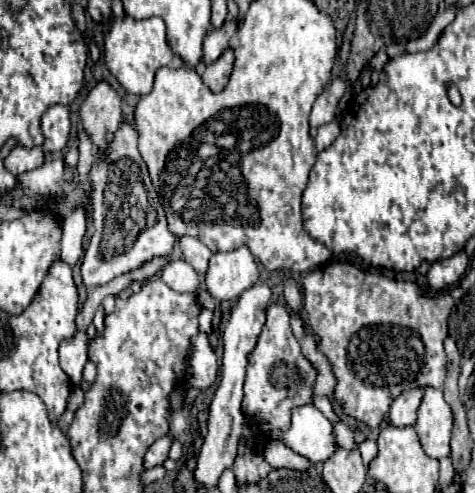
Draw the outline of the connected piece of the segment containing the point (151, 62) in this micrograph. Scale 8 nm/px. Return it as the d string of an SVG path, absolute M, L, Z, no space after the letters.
M132 17L114 19L104 33L104 61L118 83L134 95L146 95L152 89L154 73L160 67L182 67L182 59L172 53L166 43L166 25L160 17L150 17L136 21Z

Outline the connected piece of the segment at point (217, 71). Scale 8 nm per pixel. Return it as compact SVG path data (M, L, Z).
M228 49L212 65L206 67L206 71L202 73L204 85L208 85L210 91L220 93L232 75L232 67L234 67L234 53L232 53L232 49Z

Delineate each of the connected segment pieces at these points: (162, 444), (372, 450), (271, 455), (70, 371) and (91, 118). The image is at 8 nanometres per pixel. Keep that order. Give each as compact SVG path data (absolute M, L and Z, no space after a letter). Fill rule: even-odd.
M164 435L160 439L156 439L156 443L146 451L146 457L144 457L144 467L146 469L152 469L154 465L162 465L166 459L168 459L168 453L170 453L170 447L172 447L172 437L170 435Z
M366 439L364 443L360 443L360 445L358 445L358 451L362 453L362 459L364 459L364 463L368 465L368 463L376 457L376 453L378 453L378 449L376 449L376 441Z
M268 441L264 451L262 451L264 459L274 467L274 469L280 469L280 467L286 467L286 469L298 469L298 471L304 471L310 467L310 461L302 455L296 455L292 449L288 449L286 445L282 445L280 441Z
M76 331L72 339L64 339L64 343L60 343L60 367L70 377L74 387L82 383L82 367L88 361L86 351L88 351L86 331Z
M98 83L82 103L80 119L84 131L88 131L88 137L94 143L94 149L104 151L104 147L112 143L112 135L120 129L120 97L108 83Z

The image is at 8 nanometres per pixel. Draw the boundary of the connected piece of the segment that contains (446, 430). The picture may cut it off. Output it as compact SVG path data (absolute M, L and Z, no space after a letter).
M424 389L424 399L418 409L418 421L414 427L426 455L434 459L450 455L452 411L442 397L442 389Z

